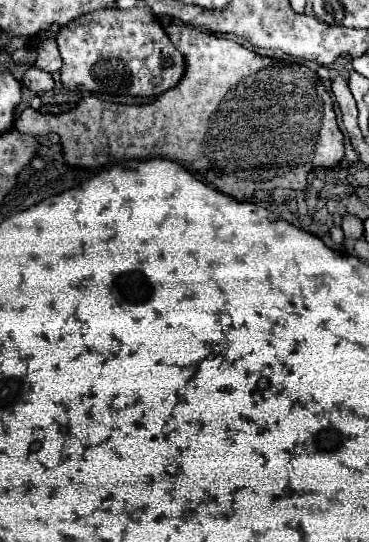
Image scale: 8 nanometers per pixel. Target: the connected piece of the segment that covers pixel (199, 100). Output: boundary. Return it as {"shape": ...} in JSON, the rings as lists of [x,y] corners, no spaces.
{"shape":[[[172,21],[166,27],[172,43],[182,49],[186,57],[186,73],[182,81],[162,93],[148,105],[116,105],[100,101],[92,95],[82,97],[74,109],[50,117],[26,107],[18,119],[32,119],[28,129],[42,129],[46,121],[48,133],[58,133],[62,139],[62,151],[66,163],[74,167],[102,167],[106,163],[122,159],[144,159],[144,157],[168,157],[186,167],[202,183],[232,195],[238,201],[252,201],[256,191],[262,189],[306,189],[306,175],[314,167],[338,169],[344,159],[344,135],[338,129],[332,95],[322,85],[316,65],[278,61],[272,57],[258,55],[236,41],[216,37],[182,21]]]}

